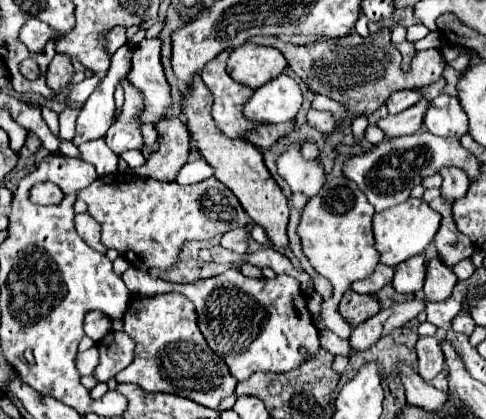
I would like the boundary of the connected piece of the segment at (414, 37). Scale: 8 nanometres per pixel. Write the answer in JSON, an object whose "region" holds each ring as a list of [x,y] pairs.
{"region":[[[417,23],[417,25],[411,25],[411,27],[407,27],[407,41],[415,43],[415,41],[423,39],[427,33],[429,33],[429,29],[427,29],[425,25],[421,25],[421,23]]]}

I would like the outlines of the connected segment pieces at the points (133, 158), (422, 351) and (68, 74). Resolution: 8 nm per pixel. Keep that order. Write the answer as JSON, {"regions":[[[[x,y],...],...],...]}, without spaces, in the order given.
{"regions":[[[[135,149],[135,151],[125,151],[125,153],[121,153],[121,159],[131,167],[131,169],[137,169],[137,167],[141,167],[143,163],[145,163],[145,157],[143,157],[143,153],[139,151],[139,149]]],[[[421,337],[415,345],[417,351],[417,371],[425,381],[431,381],[443,369],[443,351],[435,337]]],[[[55,55],[47,67],[47,75],[45,75],[47,87],[51,87],[55,93],[59,93],[59,89],[67,87],[71,77],[73,77],[71,59],[67,55]]]]}

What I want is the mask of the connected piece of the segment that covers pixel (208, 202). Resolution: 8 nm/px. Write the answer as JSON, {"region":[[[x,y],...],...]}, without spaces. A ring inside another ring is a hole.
{"region":[[[111,173],[105,177],[99,177],[89,187],[85,187],[79,193],[79,199],[87,203],[87,213],[101,225],[101,241],[111,249],[115,247],[121,257],[125,257],[133,267],[137,269],[171,269],[177,263],[177,249],[185,241],[193,239],[213,239],[217,235],[223,235],[237,227],[247,227],[251,223],[249,215],[243,211],[237,197],[227,189],[223,183],[219,183],[215,177],[205,179],[201,183],[193,185],[179,185],[179,183],[165,183],[155,181],[139,175],[123,175],[123,173]]]}

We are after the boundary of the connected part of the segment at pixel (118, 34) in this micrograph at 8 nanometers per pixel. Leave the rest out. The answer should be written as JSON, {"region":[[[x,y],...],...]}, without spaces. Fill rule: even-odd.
{"region":[[[115,27],[107,33],[107,49],[109,55],[113,55],[121,45],[125,45],[125,29],[123,27]]]}

